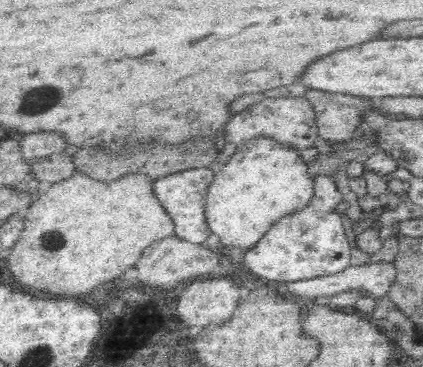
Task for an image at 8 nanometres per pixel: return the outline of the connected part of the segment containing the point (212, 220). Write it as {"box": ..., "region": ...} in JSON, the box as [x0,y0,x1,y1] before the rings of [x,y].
{"box":[206,136,314,250],"region":[[[259,136],[243,142],[238,146],[237,153],[226,158],[225,164],[215,168],[214,179],[207,191],[206,221],[226,250],[249,250],[263,238],[263,234],[271,228],[271,224],[275,224],[275,220],[281,220],[293,210],[309,204],[314,192],[314,182],[308,171],[308,163],[300,151],[270,136]]]}

